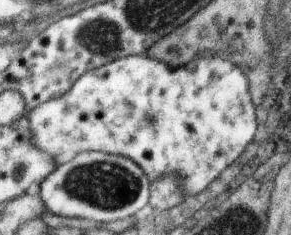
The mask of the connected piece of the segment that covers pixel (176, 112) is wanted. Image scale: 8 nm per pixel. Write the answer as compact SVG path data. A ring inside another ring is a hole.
M133 55L87 71L64 97L33 109L30 121L36 145L54 157L87 151L123 155L135 161L151 182L178 175L182 179L182 192L188 198L216 182L219 174L256 140L255 132L262 132L257 128L255 106L249 92L251 84L247 80L237 65L219 56L203 56L185 66L171 68L147 55Z

